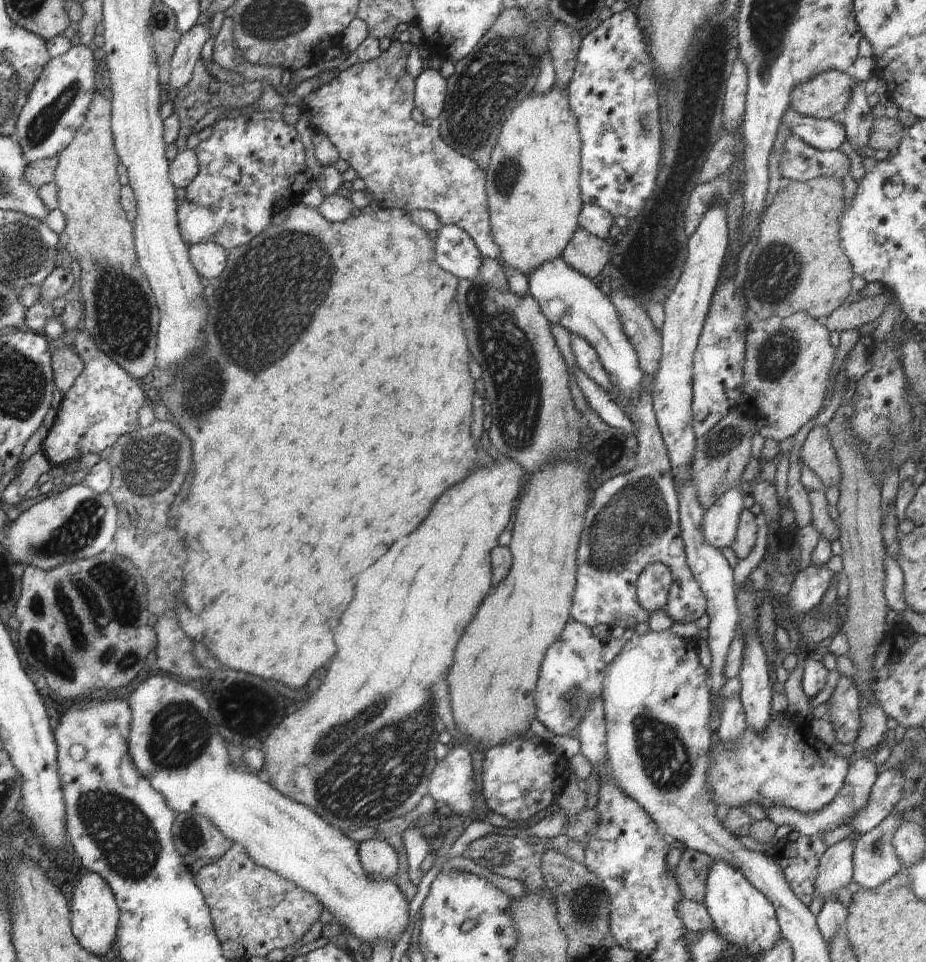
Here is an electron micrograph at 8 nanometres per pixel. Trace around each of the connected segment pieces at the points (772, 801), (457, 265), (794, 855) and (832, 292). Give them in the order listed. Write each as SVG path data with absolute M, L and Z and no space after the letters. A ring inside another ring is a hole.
M793 714L773 716L764 732L746 727L744 734L732 742L718 742L710 749L708 788L716 806L784 806L810 814L822 810L836 798L850 764L834 754L830 745L818 739L808 720L798 721Z
M442 225L435 238L434 252L441 270L457 279L474 279L479 275L481 252L467 232L454 225Z
M779 826L774 835L774 846L766 853L772 858L776 864L784 872L784 876L788 881L792 892L808 907L812 902L814 892L814 881L818 874L818 865L822 855L826 852L828 846L822 840L823 834L815 834L814 836L802 836L798 834L792 826ZM778 839L780 841L778 842ZM786 839L785 841L782 841Z
M839 176L818 177L807 181L792 180L785 182L774 196L772 204L762 216L758 242L750 254L742 290L752 317L764 320L805 312L812 318L826 318L846 302L852 291L851 280L856 274L840 246L840 218L845 207L843 188Z

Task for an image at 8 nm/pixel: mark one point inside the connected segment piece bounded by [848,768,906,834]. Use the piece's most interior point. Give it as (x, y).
(887, 791)

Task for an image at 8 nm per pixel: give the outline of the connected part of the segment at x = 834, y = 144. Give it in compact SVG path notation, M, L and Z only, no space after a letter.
M789 108L781 123L792 135L800 137L806 144L822 151L839 149L846 140L844 126L835 119L817 119L798 114Z

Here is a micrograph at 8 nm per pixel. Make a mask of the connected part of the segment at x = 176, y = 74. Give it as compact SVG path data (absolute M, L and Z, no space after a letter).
M196 24L186 34L181 35L170 61L170 80L164 92L176 92L190 82L194 67L201 59L200 52L206 42L212 38L208 24Z

